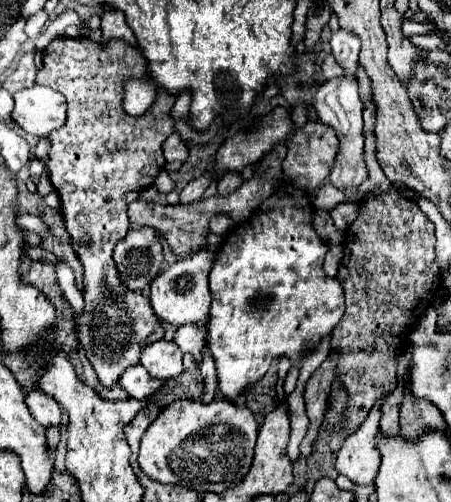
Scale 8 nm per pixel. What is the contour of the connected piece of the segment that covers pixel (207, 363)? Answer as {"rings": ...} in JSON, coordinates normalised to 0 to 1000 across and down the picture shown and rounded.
{"rings":[[[461,687],[448,691],[448,715],[443,715],[443,747],[452,751],[452,759],[461,763],[479,763],[479,731],[475,731],[475,715],[461,699]]]}

